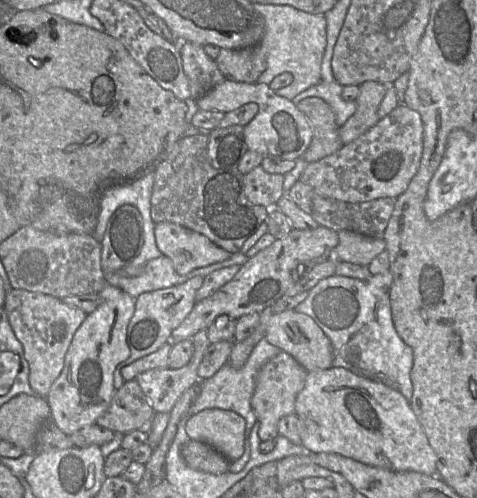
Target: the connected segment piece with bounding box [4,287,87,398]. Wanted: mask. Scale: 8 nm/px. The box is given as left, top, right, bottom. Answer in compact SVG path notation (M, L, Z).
M10 287L6 290L4 308L15 336L23 345L24 356L29 364L29 384L36 395L47 398L64 367L65 355L73 336L87 313L65 304L57 297Z

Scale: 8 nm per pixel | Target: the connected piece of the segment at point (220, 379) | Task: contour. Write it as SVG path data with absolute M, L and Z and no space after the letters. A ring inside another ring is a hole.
M266 337L261 339L252 350L247 362L242 368L235 369L229 365L223 366L212 377L204 380L200 386L200 390L189 408L189 415L197 414L205 409L218 408L222 410L234 411L241 415L246 421L245 430L245 446L243 455L234 462L231 462L229 471L233 473L240 472L250 458L250 442L249 437L253 425L257 418L251 405L251 399L256 386L256 377L261 367L271 358L278 355L282 350L270 344Z

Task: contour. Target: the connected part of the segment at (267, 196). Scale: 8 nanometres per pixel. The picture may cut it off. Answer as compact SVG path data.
M257 166L244 175L244 193L256 205L272 207L284 195L284 175L266 172Z

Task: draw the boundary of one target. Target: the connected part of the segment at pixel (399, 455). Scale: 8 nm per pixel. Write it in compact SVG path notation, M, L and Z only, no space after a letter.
M342 367L310 371L303 389L296 397L295 414L299 419L299 431L305 451L335 453L391 471L437 475L437 456L409 401L400 392L379 381L356 375Z

